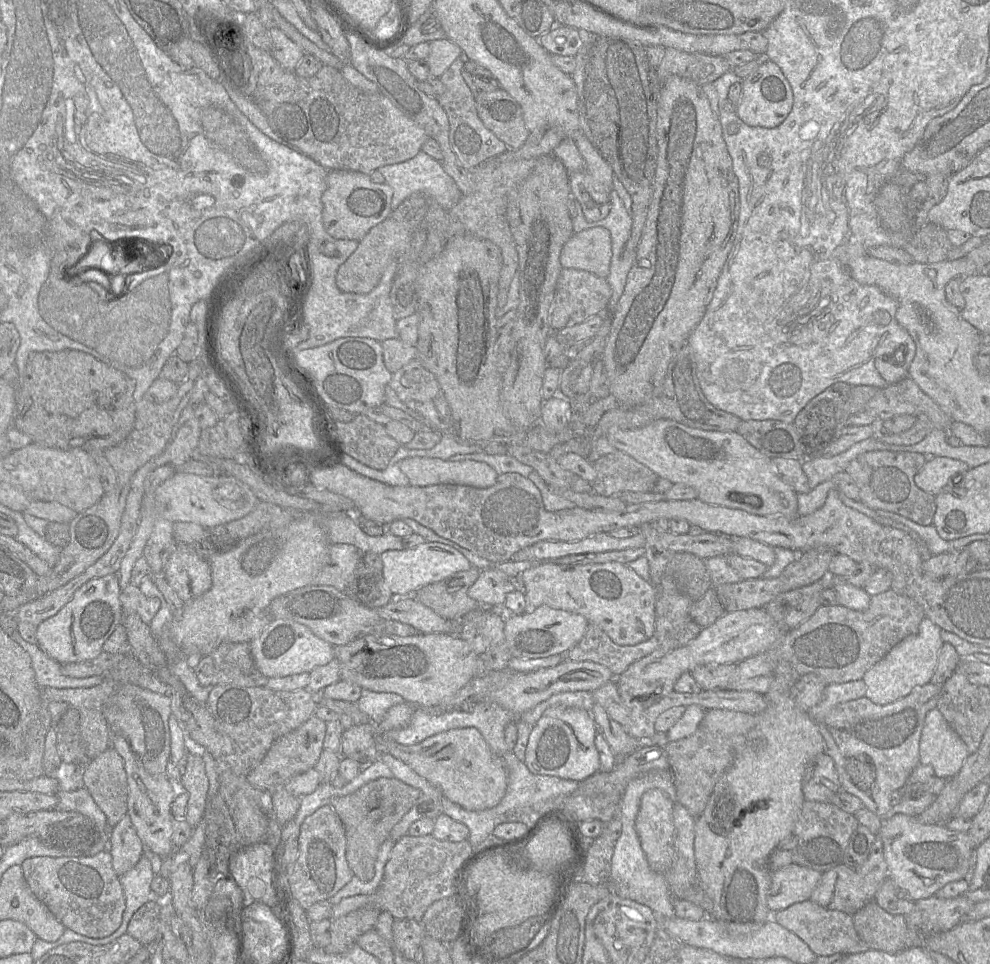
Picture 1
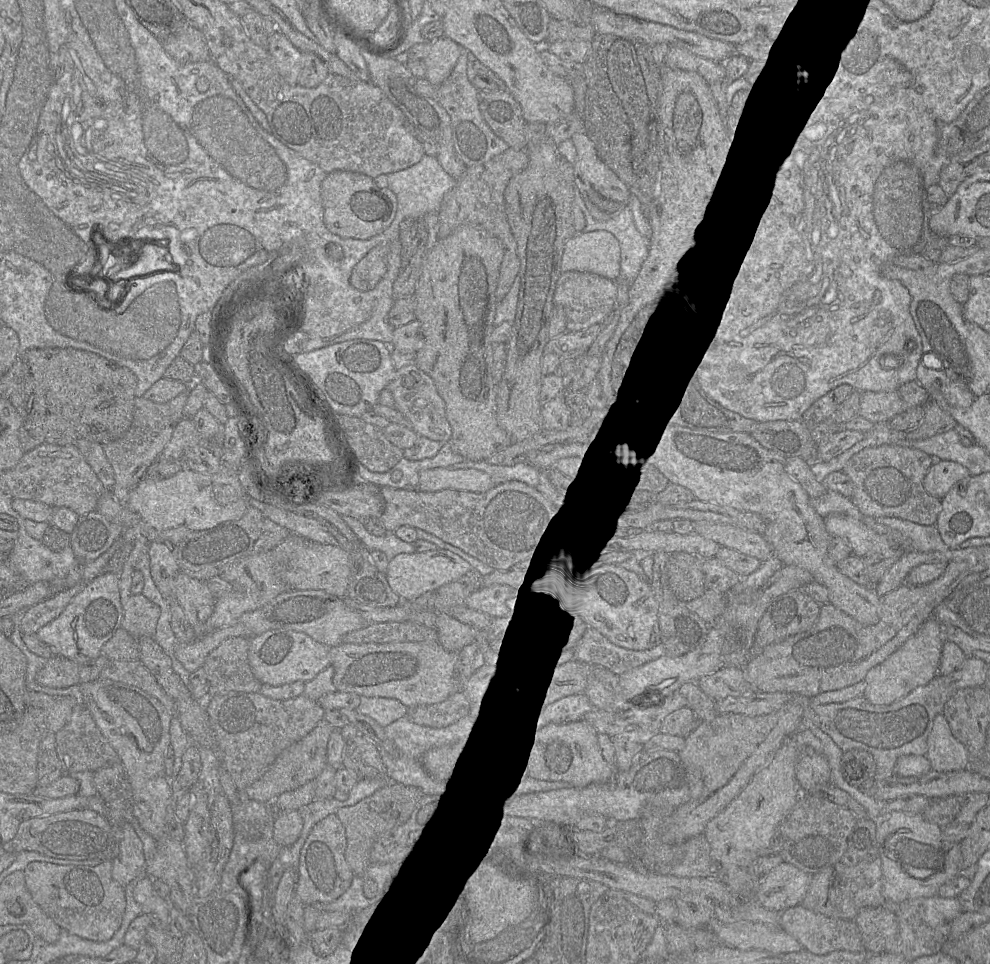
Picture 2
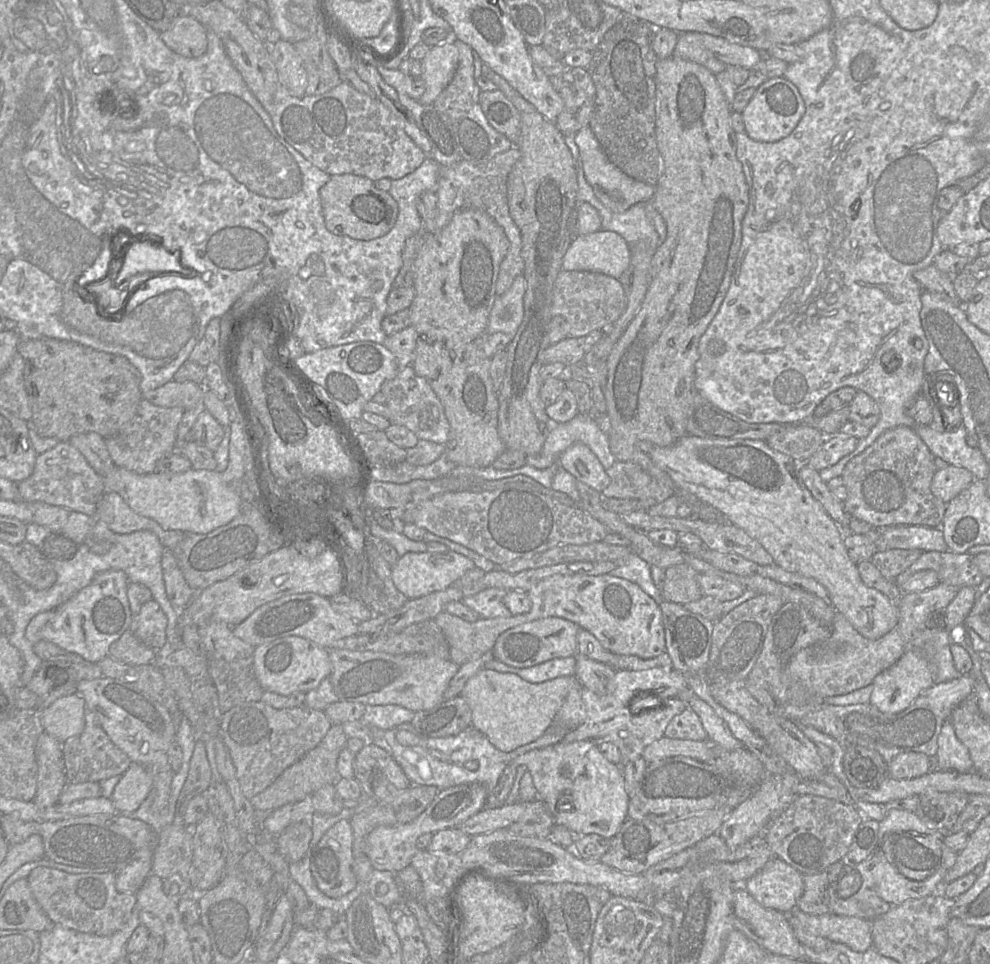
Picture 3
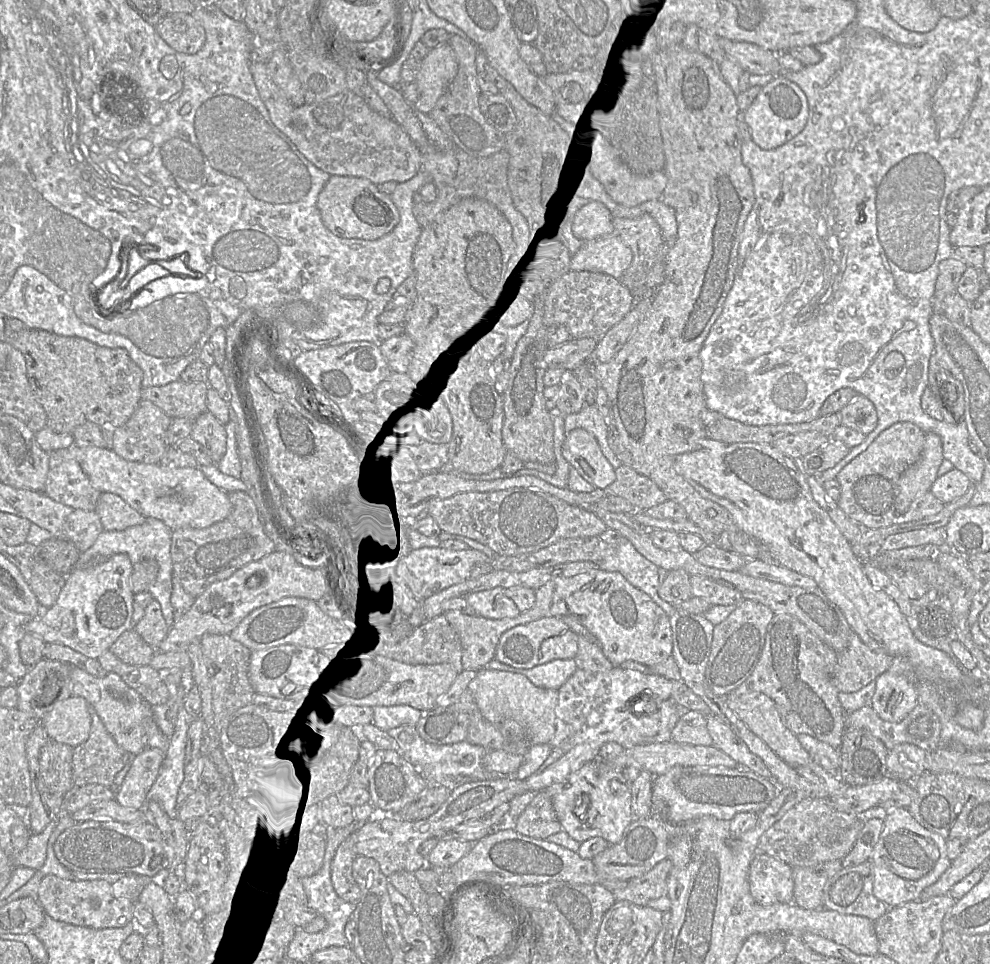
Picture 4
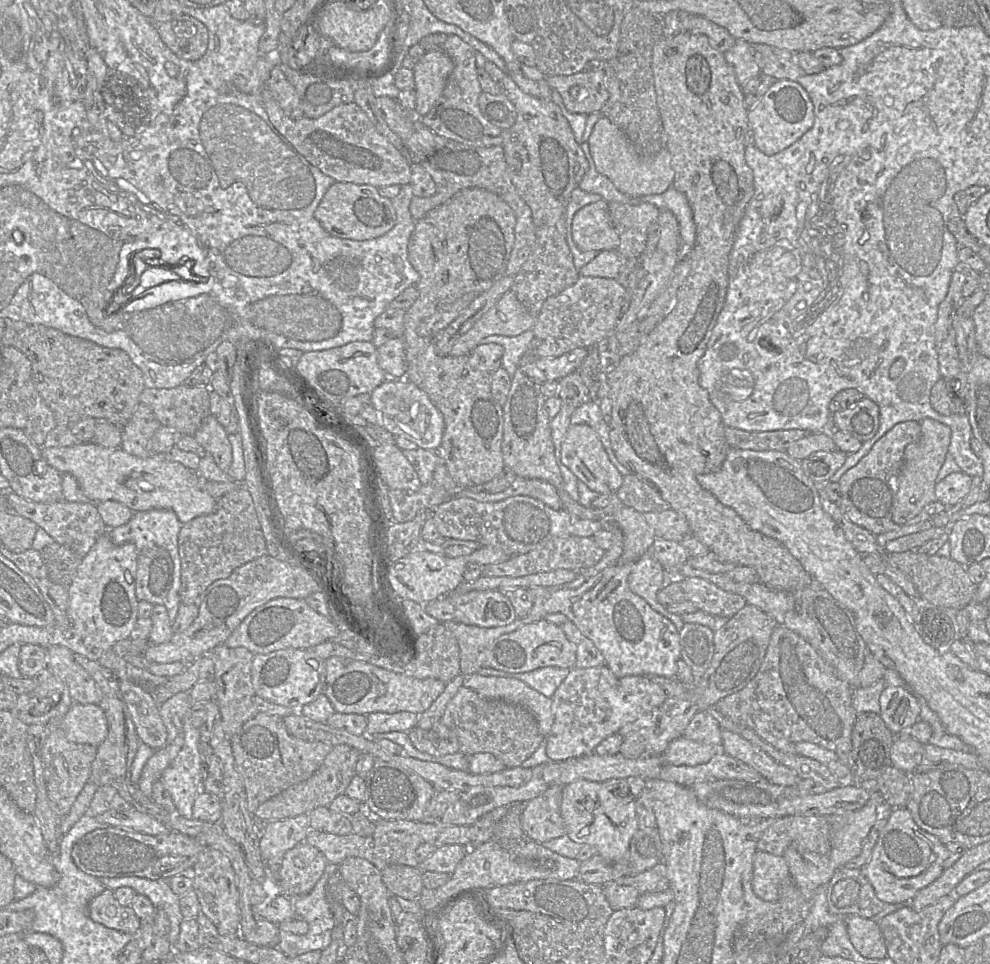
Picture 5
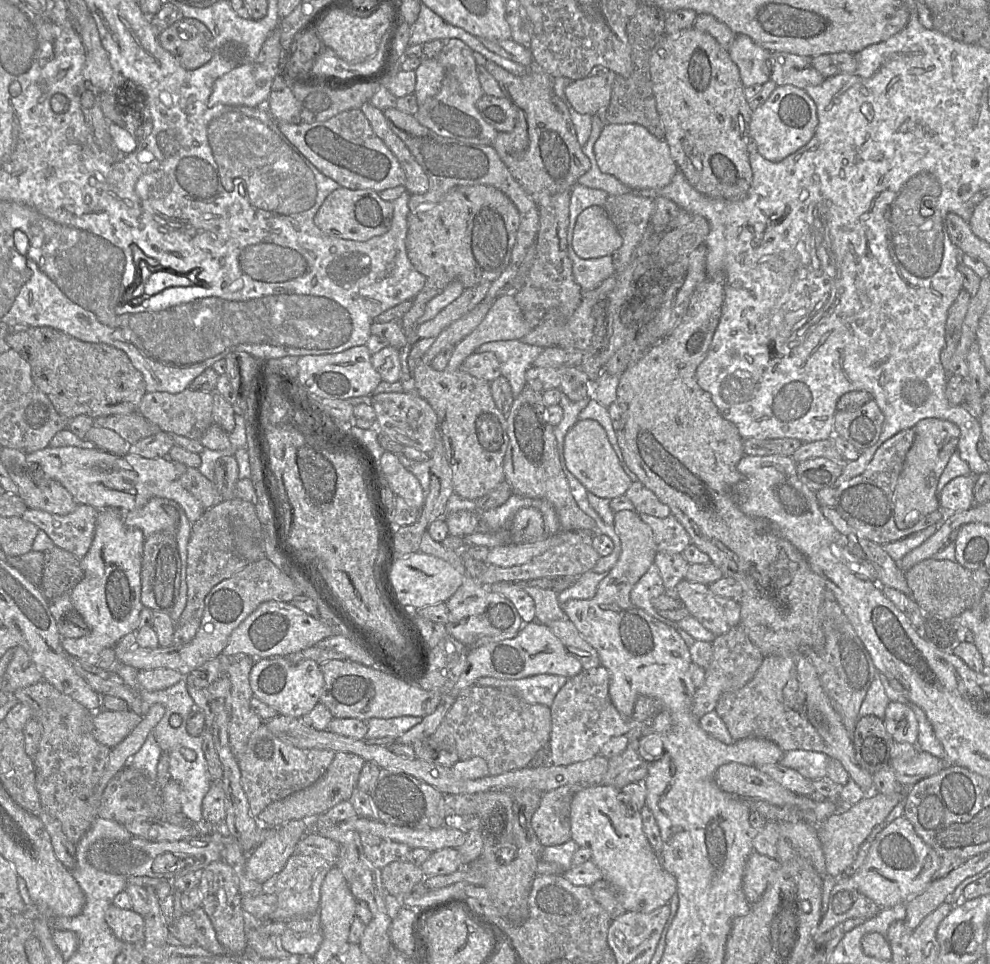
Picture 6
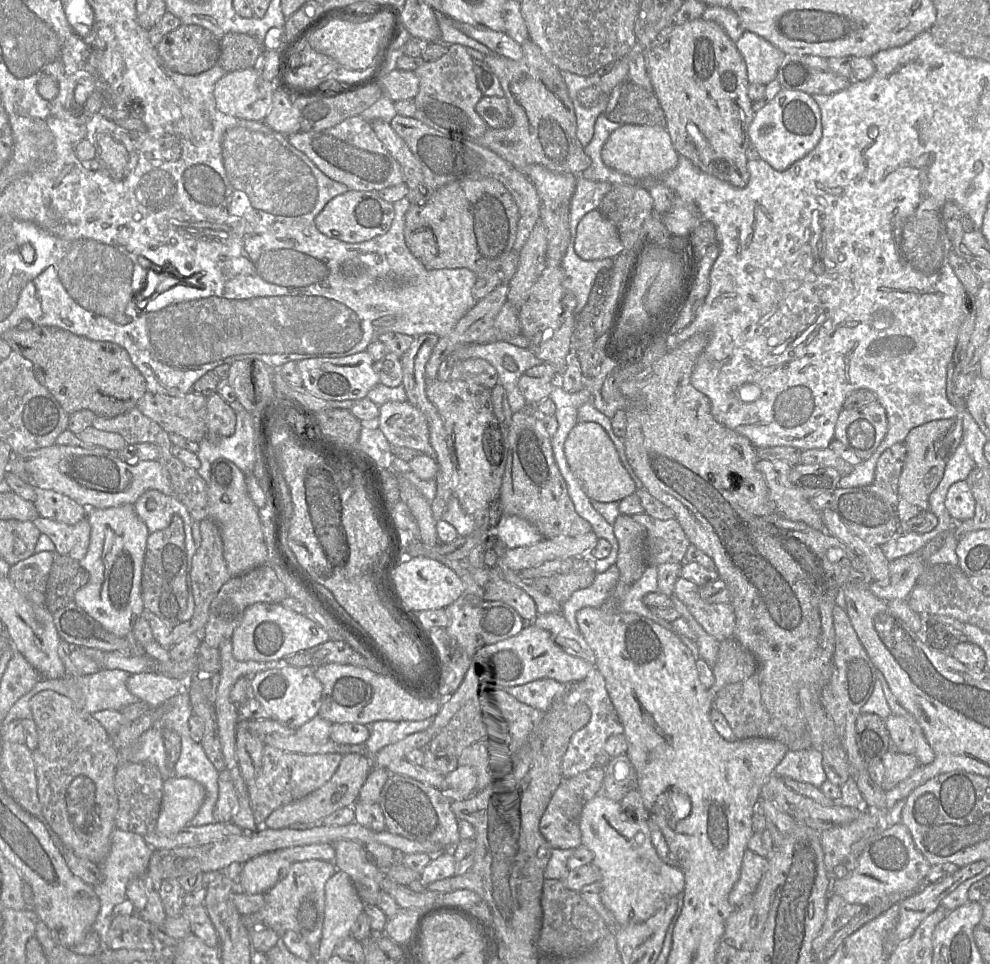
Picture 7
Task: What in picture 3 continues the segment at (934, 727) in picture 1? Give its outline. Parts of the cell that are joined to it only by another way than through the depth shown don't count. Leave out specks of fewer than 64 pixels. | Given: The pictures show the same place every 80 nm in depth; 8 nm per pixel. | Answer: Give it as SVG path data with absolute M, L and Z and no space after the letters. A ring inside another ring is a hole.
M945 721L937 739L935 764L937 770L974 772L967 748L957 739L950 721Z

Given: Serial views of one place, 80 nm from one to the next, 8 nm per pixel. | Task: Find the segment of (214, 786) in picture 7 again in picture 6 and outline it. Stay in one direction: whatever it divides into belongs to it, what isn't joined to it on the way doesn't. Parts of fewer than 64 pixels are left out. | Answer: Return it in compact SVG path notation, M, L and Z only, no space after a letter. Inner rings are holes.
M187 731L186 734L184 733L183 745L184 749L189 749L195 752L195 759L193 761L186 760L181 749L179 749L179 751L172 751L169 760L170 779L178 782L182 788L182 809L180 814L193 824L204 823L202 802L203 798L211 788L212 781L208 771L208 763L202 750L202 736L191 736Z

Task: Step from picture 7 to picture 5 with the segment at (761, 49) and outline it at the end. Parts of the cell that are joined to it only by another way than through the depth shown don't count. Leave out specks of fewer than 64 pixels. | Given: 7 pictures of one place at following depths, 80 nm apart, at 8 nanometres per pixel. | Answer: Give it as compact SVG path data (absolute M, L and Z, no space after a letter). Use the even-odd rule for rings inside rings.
M736 40L735 44L724 53L725 61L733 68L740 86L749 79L759 78L761 75L753 54L753 46L744 40Z

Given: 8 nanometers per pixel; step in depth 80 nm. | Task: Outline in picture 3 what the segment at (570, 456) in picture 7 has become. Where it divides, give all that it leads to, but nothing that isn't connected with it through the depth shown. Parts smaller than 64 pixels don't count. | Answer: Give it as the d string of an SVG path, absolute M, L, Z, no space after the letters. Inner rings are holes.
M582 442L566 448L558 457L561 466L578 481L602 492L610 483L610 478L597 456Z

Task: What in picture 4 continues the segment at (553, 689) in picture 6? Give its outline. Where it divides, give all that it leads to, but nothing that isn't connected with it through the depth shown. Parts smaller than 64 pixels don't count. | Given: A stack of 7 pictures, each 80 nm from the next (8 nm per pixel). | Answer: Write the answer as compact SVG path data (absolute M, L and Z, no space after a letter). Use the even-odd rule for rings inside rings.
M492 659L483 669L521 674L537 687L558 690L574 674L577 666L574 659L558 659L530 669L522 669Z

